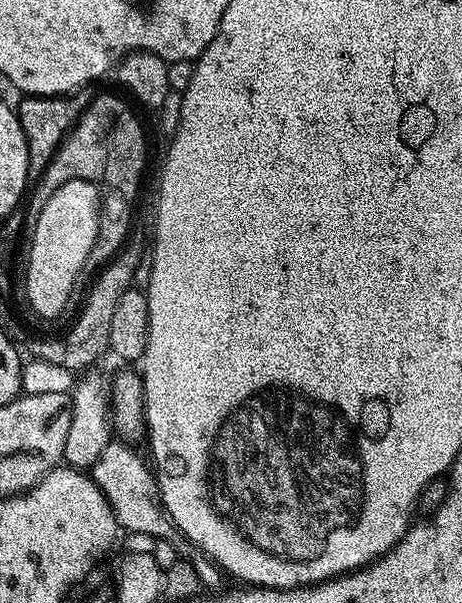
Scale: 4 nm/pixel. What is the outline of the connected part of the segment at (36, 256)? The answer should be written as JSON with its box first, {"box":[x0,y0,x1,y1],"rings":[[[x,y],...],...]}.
{"box":[27,180,100,320],"rings":[[[88,180],[68,181],[48,197],[44,209],[40,212],[36,221],[35,232],[28,240],[31,256],[27,263],[27,297],[31,303],[31,309],[35,311],[39,320],[54,319],[70,303],[70,294],[74,291],[74,282],[78,274],[87,266],[89,254],[92,252],[93,242],[98,236],[100,195],[98,197],[99,184]]]}

